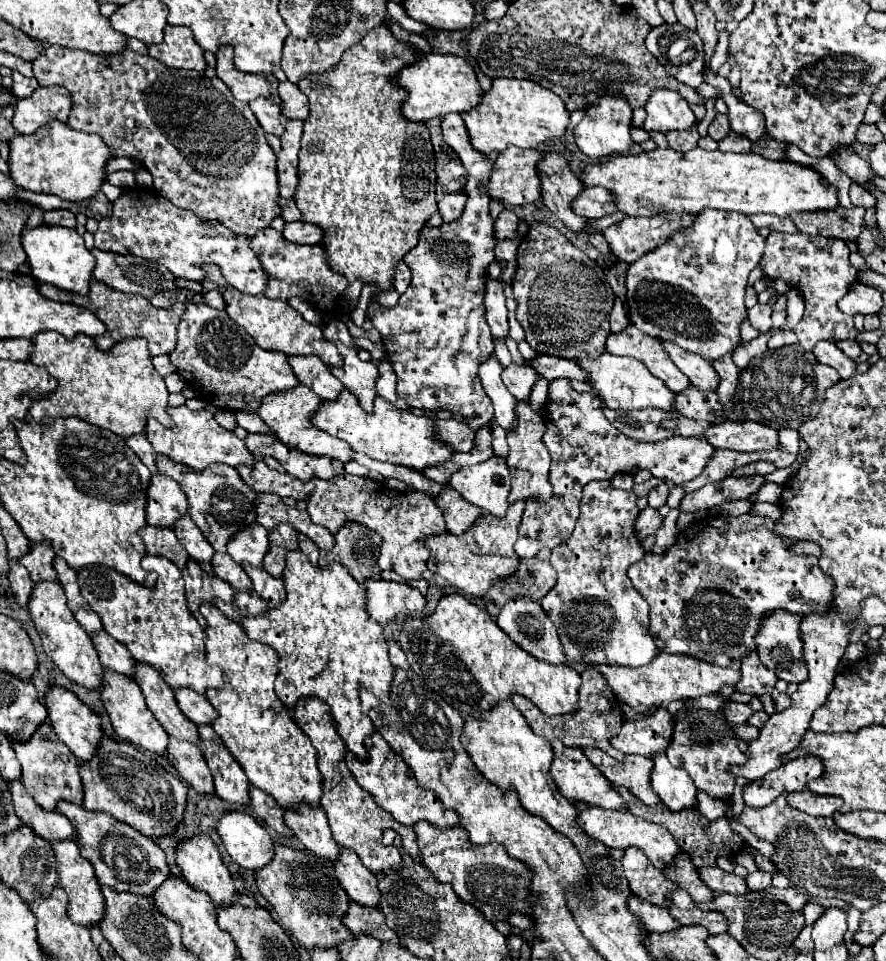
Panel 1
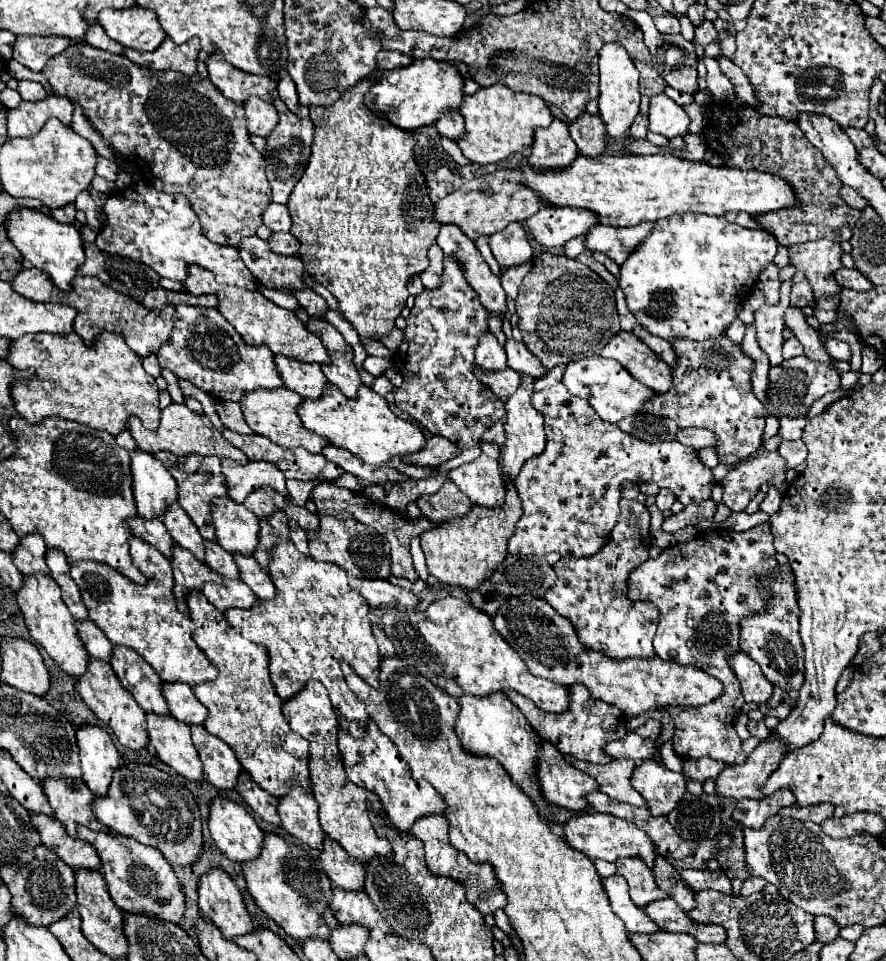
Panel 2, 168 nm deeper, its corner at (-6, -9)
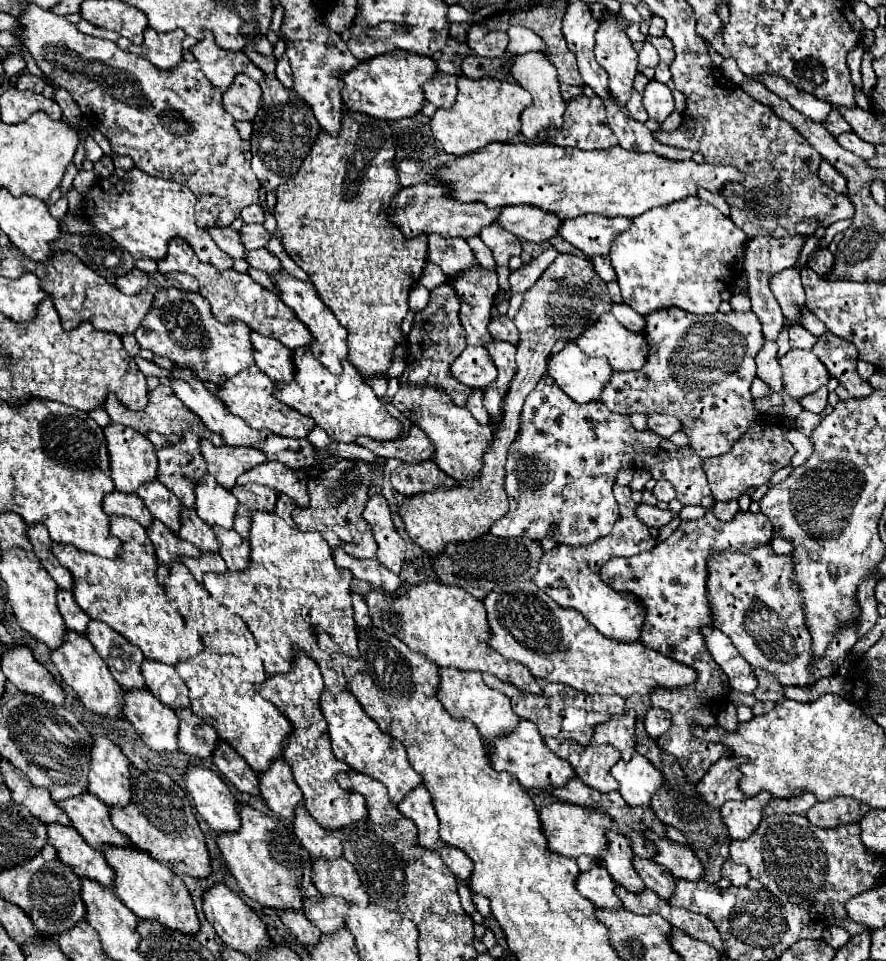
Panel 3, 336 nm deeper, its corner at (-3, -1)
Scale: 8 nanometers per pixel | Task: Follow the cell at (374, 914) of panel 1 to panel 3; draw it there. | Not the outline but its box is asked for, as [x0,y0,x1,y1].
[311,858,369,904]

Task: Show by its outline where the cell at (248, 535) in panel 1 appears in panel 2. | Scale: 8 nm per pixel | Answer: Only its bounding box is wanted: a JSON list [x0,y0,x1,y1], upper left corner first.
[214,498,258,556]

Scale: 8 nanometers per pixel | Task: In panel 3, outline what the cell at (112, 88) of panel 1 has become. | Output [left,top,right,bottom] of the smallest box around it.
[17,4,259,228]

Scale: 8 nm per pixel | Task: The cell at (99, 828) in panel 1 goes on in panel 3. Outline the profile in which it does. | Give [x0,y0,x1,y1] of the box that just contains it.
[103,848,199,936]

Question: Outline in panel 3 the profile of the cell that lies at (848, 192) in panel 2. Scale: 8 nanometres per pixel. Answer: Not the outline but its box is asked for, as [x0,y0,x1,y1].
[819,160,847,194]

